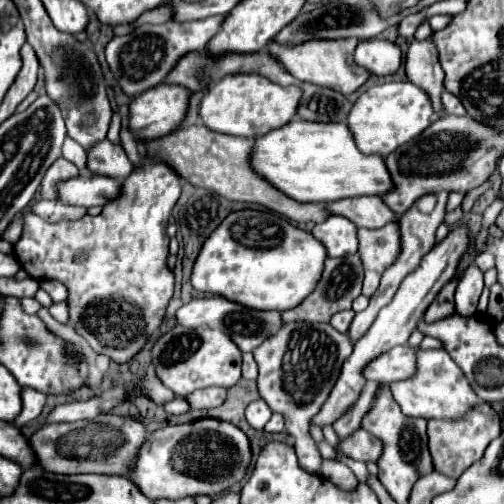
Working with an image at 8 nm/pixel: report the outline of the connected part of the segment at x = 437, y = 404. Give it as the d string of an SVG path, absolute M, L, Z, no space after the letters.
M416 347L416 373L404 381L396 381L390 385L396 403L402 413L408 417L424 417L424 419L440 419L440 417L462 417L476 405L480 399L472 393L464 373L452 361L452 357L444 349L422 349Z

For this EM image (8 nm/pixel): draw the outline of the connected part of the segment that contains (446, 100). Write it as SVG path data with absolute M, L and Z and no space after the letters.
M448 91L442 93L442 105L444 105L444 111L450 113L450 115L466 115L466 109L464 109L462 103L458 101L458 97L454 97L454 95L448 93Z

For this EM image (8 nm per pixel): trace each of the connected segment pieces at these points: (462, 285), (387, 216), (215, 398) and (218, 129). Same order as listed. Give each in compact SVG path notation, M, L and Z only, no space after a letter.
M476 265L466 267L466 271L462 273L462 277L458 279L456 285L456 311L458 313L476 313L478 307L478 297L484 289L484 281L482 281L482 271Z
M358 197L352 201L336 201L336 205L328 205L330 213L342 215L350 219L356 227L380 229L388 223L396 223L398 215L388 209L382 197Z
M208 387L196 393L190 393L186 401L192 405L192 409L210 409L210 407L220 407L226 401L226 395L228 395L228 389L224 387Z
M238 73L216 81L200 103L202 123L214 133L234 137L262 137L272 129L284 127L294 115L300 101L300 87L280 87L258 73Z

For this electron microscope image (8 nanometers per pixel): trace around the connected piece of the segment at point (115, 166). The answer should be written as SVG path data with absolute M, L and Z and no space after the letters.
M104 139L94 143L86 151L86 169L92 175L106 175L122 181L132 171L132 163L128 161L120 145L114 145L108 139Z

